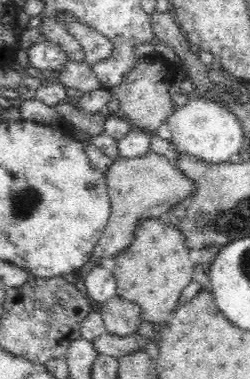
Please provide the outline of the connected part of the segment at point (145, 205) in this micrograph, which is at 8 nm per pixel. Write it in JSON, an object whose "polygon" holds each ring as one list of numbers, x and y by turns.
{"polygon":[[147,152,130,158,117,157,106,171,106,184,111,198,112,211,107,228,101,234,90,262,99,266,103,257,115,257,135,237,136,228,147,219,159,219,194,192,194,183,165,156]]}

